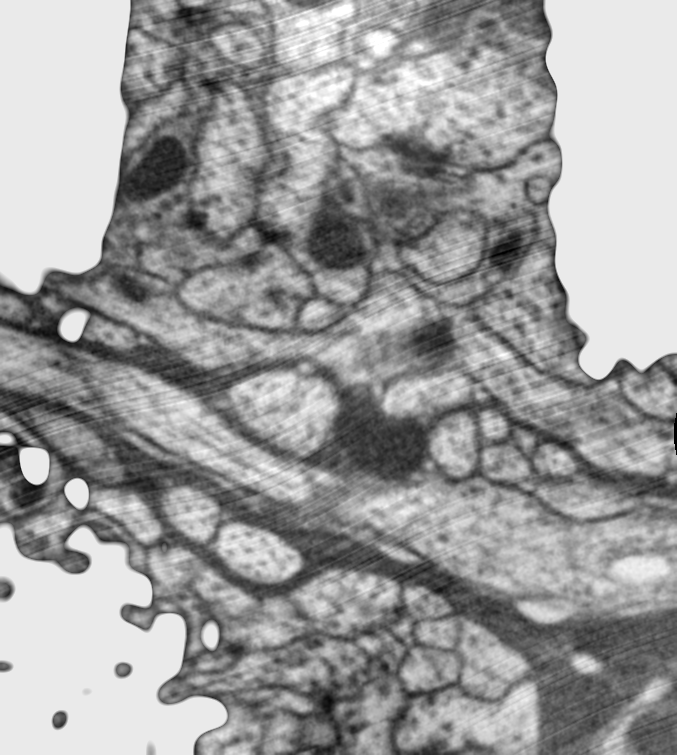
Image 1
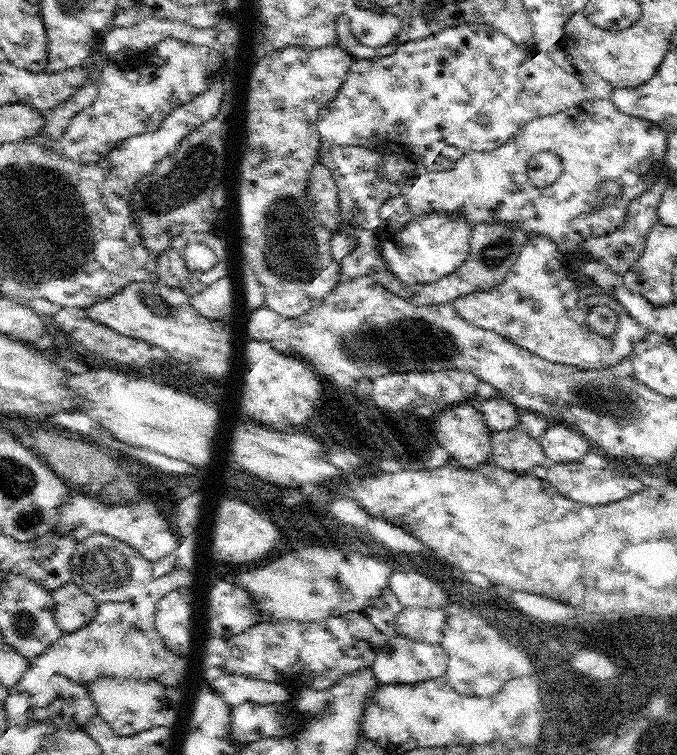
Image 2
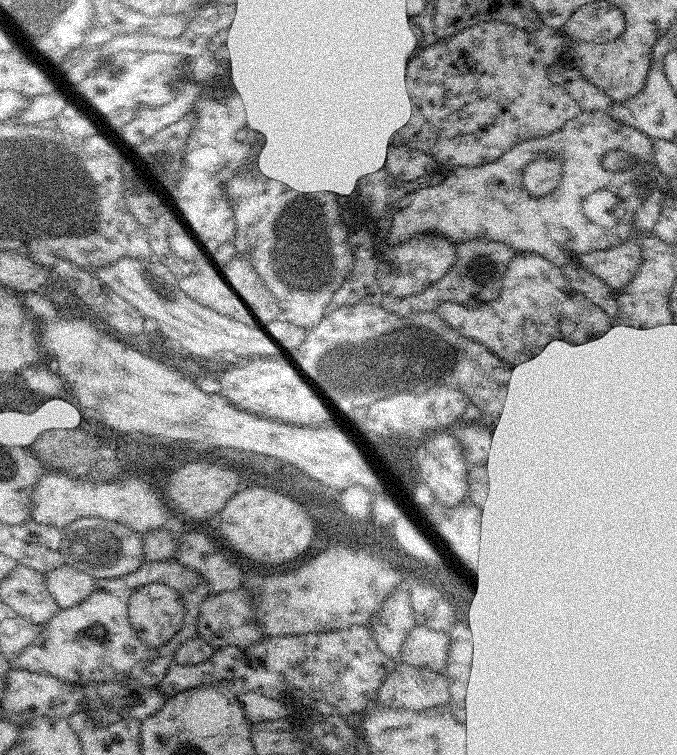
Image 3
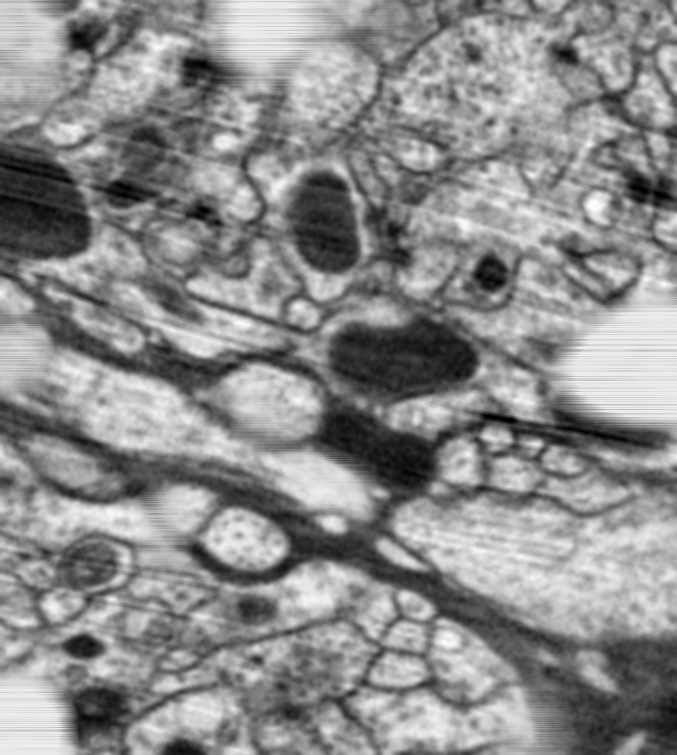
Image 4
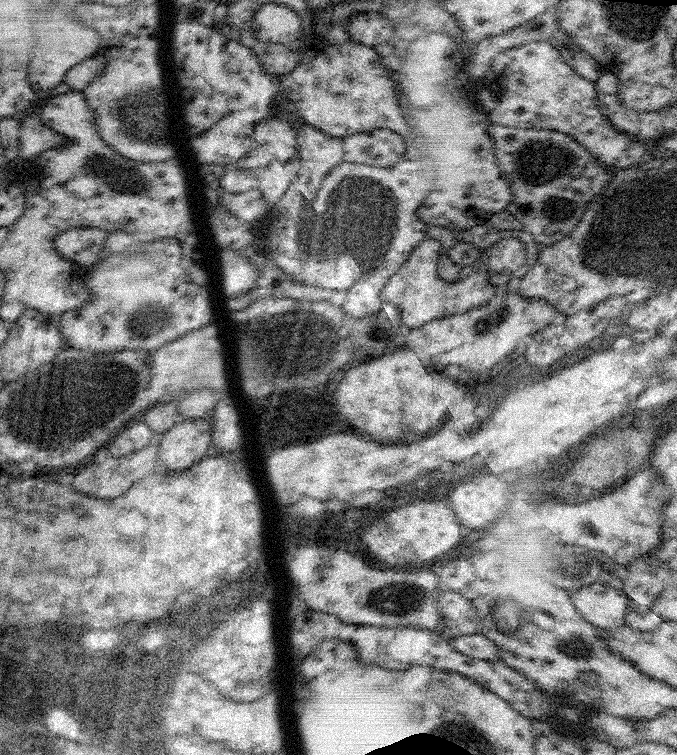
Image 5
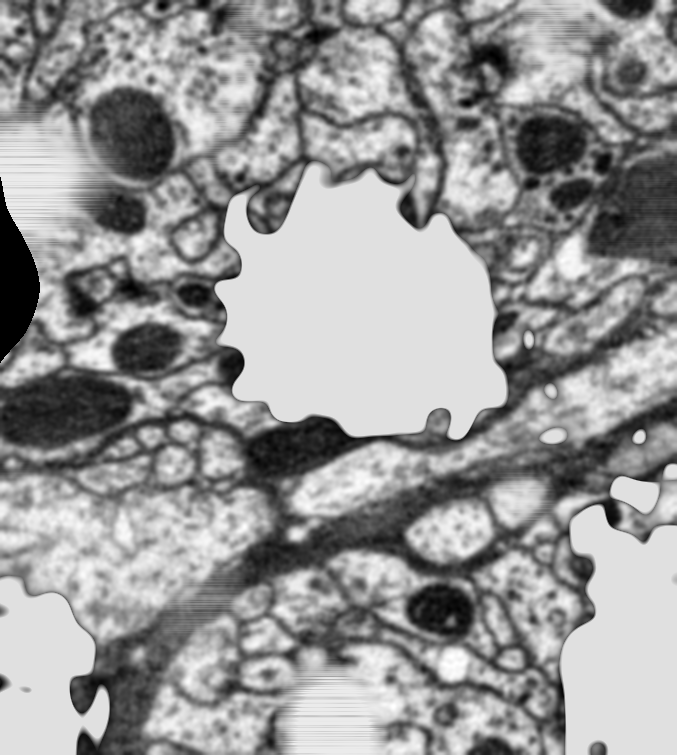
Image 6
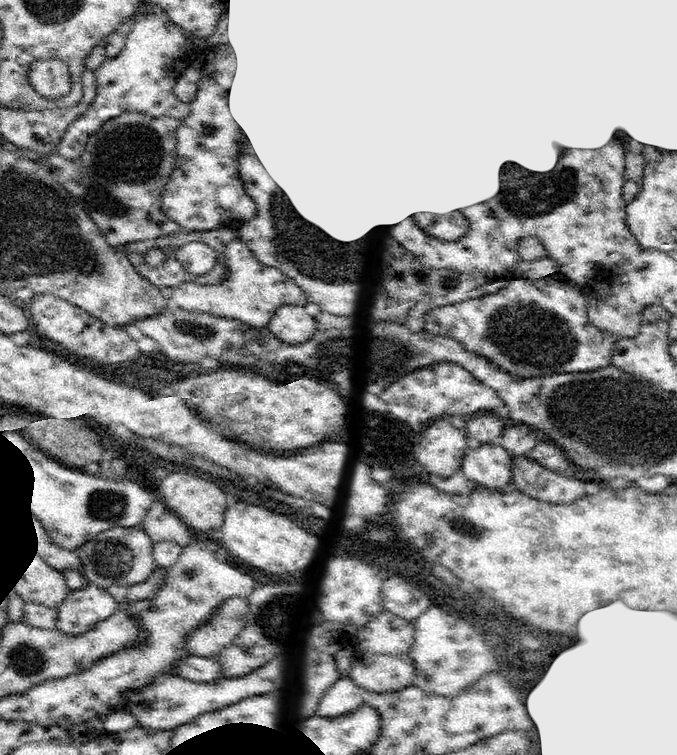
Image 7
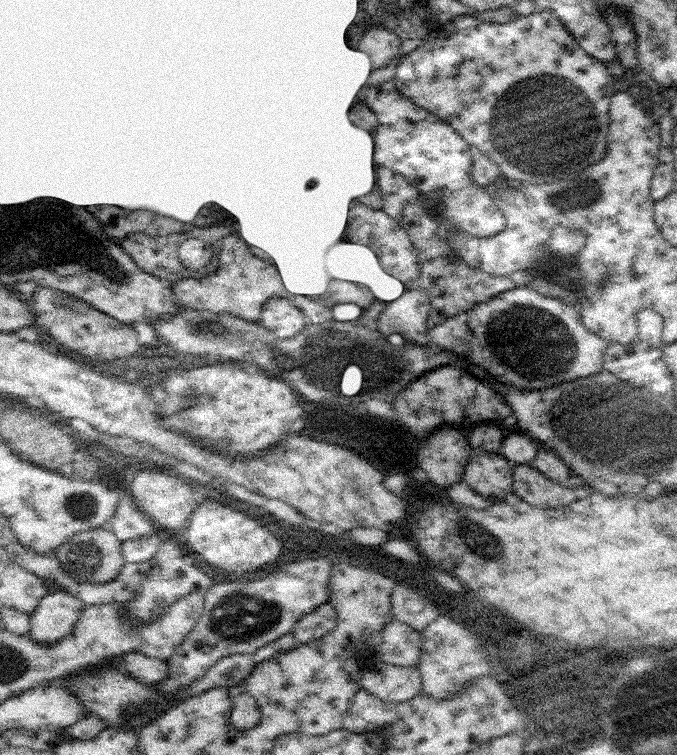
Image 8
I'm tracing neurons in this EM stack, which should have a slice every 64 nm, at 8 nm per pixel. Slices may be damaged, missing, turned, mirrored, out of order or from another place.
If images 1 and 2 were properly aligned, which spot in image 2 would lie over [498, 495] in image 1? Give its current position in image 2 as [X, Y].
[509, 481]

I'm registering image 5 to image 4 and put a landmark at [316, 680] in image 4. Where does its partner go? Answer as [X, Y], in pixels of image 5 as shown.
[326, 677]

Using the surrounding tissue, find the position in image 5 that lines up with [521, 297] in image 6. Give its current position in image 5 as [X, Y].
[509, 299]

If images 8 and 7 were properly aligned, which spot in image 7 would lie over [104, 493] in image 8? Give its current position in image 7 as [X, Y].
[132, 492]

